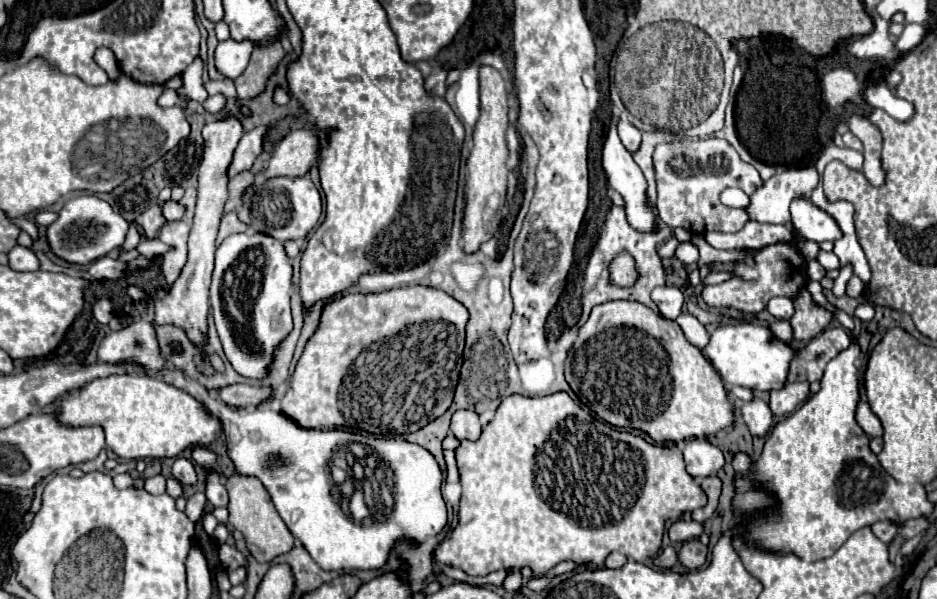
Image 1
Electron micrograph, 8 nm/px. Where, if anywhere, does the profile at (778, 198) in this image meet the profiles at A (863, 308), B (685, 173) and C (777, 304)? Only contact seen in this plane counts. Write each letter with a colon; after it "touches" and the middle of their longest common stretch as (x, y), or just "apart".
A: apart
B: touches (758, 187)
C: apart

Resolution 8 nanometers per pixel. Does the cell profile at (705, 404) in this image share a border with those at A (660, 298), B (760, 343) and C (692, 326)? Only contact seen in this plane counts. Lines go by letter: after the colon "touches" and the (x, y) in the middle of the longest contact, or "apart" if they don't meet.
A: touches (666, 317)
B: touches (714, 368)
C: touches (686, 337)

